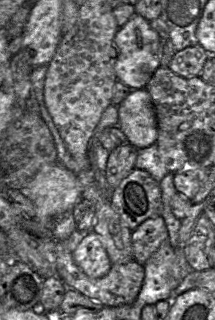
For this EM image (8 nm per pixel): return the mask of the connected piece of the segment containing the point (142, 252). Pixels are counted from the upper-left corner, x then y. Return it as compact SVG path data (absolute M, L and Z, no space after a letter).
M161 216L142 222L131 233L133 258L144 266L146 261L168 240L168 231Z

